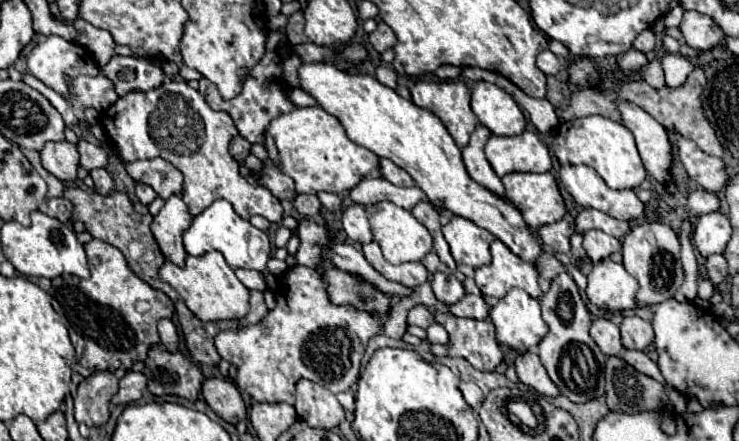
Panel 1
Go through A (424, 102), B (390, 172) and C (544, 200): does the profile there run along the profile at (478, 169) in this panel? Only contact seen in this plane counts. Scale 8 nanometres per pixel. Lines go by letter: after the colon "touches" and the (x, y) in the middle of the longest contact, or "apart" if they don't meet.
A: touches (469, 136)
B: apart
C: touches (504, 189)

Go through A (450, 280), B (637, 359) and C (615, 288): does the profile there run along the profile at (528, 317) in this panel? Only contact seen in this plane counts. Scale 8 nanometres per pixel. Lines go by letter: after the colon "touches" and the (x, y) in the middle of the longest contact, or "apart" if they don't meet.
A: apart
B: apart
C: apart

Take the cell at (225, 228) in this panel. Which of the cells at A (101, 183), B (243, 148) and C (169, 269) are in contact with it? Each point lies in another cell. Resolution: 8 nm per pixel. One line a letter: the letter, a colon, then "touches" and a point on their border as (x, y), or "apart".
A: apart
B: apart
C: touches (217, 251)

